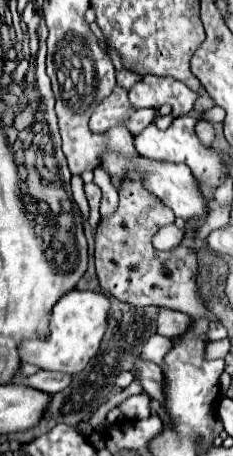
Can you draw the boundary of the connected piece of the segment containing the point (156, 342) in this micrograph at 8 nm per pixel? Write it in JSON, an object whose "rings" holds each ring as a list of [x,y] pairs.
{"rings":[[[151,335],[151,337],[143,343],[141,357],[149,359],[149,361],[157,361],[157,365],[161,365],[161,357],[165,357],[167,349],[169,349],[169,339],[167,339],[167,337]]]}

